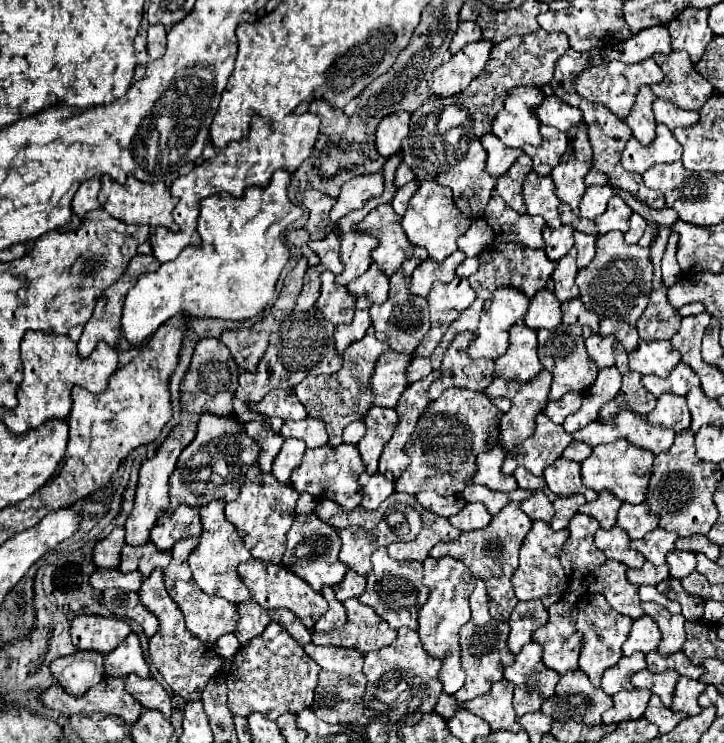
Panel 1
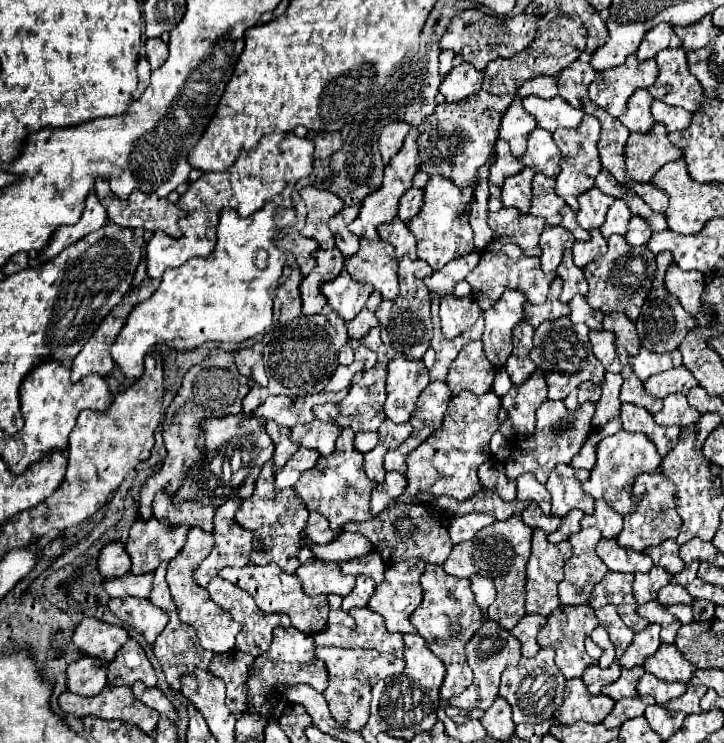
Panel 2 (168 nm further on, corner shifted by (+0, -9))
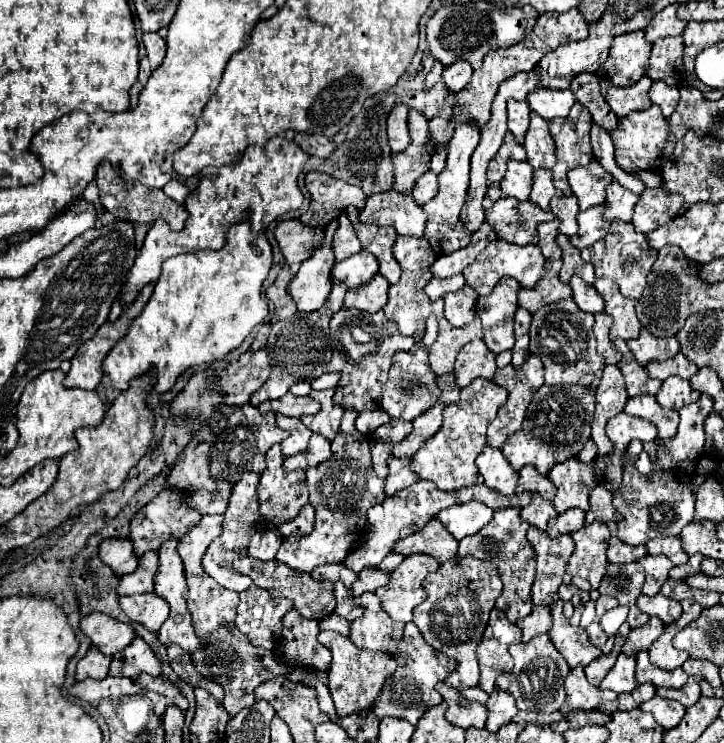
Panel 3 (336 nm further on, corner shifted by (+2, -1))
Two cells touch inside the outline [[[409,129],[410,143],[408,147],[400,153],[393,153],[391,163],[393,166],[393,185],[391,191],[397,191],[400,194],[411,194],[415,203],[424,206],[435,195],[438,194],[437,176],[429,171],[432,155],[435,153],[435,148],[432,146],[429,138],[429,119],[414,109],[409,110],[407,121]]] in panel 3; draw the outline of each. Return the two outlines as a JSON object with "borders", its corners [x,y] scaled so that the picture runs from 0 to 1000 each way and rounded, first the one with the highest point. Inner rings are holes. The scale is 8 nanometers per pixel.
{"borders":[[[[572,147],[565,148],[562,163],[566,192],[552,206],[543,206],[543,249],[540,257],[568,261],[575,242],[594,226],[601,199],[593,186],[593,160]]],[[[591,229],[575,242],[568,264],[576,276],[586,277],[605,261],[605,250],[604,237]]]]}

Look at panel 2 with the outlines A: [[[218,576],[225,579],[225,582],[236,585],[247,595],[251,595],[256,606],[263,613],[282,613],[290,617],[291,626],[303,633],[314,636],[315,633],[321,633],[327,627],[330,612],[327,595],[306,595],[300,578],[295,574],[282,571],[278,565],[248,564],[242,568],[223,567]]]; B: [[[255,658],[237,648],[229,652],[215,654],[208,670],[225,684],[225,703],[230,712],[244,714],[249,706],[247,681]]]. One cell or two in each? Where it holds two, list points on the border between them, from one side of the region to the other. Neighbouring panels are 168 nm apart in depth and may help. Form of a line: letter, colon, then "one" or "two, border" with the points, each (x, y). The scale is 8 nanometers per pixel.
A: one
B: one

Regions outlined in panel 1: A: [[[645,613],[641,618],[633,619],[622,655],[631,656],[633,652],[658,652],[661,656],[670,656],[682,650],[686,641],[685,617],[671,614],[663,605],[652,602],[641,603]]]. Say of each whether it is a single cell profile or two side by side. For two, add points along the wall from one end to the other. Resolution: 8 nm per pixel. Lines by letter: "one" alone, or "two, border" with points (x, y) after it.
A: two, border (645, 615), (657, 625), (660, 633), (660, 640), (655, 651)

